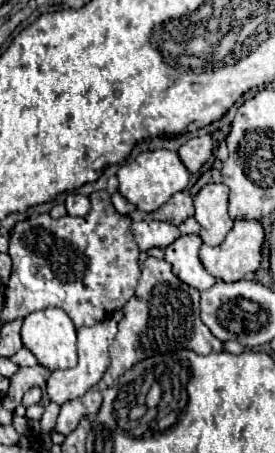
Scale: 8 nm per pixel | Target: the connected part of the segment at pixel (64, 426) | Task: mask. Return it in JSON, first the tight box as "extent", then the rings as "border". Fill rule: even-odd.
{"extent":[55,398,87,434],"border":[[[79,398],[71,400],[71,402],[67,402],[67,404],[61,406],[55,430],[61,432],[61,434],[71,434],[77,428],[77,424],[79,424],[79,420],[83,416],[87,416],[87,414],[79,414]]]}

